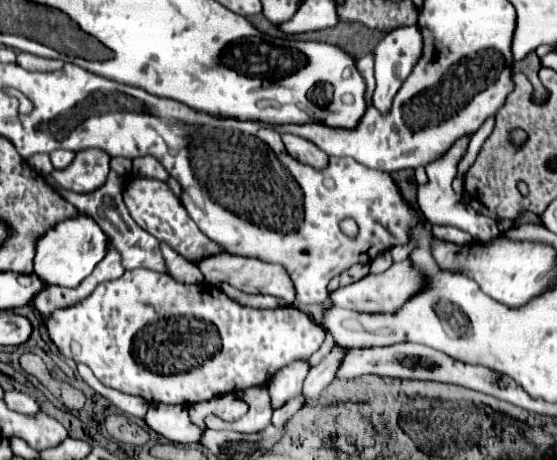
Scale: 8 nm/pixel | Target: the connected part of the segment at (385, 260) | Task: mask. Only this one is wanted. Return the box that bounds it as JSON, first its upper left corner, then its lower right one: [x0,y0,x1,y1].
[371,252,393,274]

